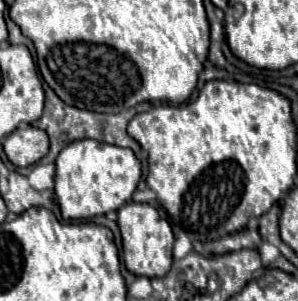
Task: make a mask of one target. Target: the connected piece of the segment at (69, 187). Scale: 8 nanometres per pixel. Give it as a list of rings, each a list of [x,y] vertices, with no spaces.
[[[95,139],[69,143],[55,159],[55,197],[63,219],[87,219],[117,211],[125,205],[141,179],[141,161],[127,147]]]

